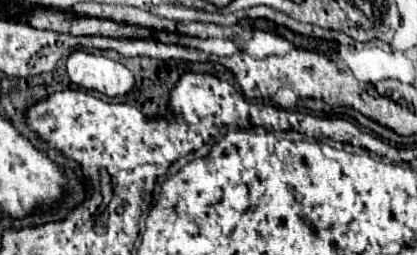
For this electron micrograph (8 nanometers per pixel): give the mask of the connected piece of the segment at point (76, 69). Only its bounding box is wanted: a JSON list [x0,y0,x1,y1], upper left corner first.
[66,51,134,97]

